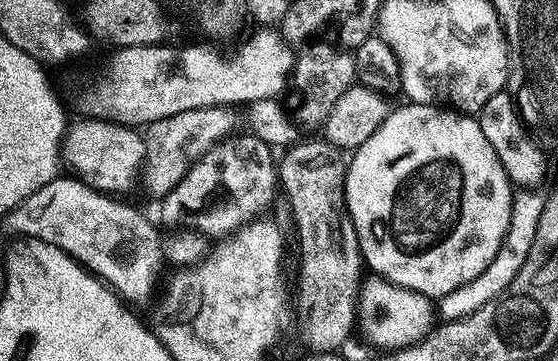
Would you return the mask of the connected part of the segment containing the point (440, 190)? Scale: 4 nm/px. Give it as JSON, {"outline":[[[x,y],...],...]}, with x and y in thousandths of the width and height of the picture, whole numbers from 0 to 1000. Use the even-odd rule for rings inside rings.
{"outline":[[[724,283],[719,299],[704,296],[692,338],[685,338],[685,349],[677,349],[677,360],[670,360],[670,371],[663,371],[663,382],[656,382],[656,393],[649,393],[649,404],[636,413],[629,432],[620,454],[624,490],[616,507],[616,562],[624,568],[624,590],[645,673],[651,729],[658,740],[661,731],[674,751],[668,756],[679,773],[694,776],[715,798],[747,809],[749,817],[765,825],[803,820],[806,803],[821,803],[832,795],[835,781],[860,773],[864,748],[871,748],[871,737],[885,726],[885,704],[892,704],[892,681],[900,681],[907,659],[907,637],[918,623],[914,587],[921,512],[912,499],[907,471],[901,468],[892,427],[885,427],[885,404],[878,404],[871,371],[864,371],[864,349],[851,319],[805,305],[801,296],[780,288]]]}

